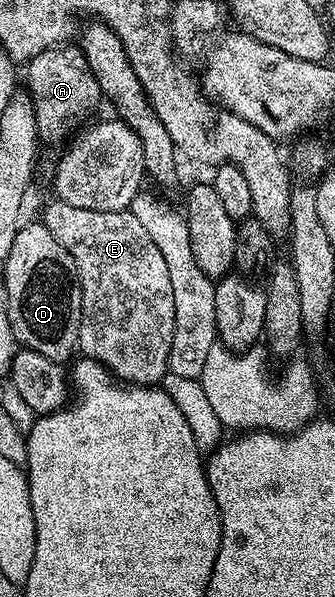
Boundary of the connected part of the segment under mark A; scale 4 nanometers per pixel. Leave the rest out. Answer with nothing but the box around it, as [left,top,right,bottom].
[26,43,101,142]

